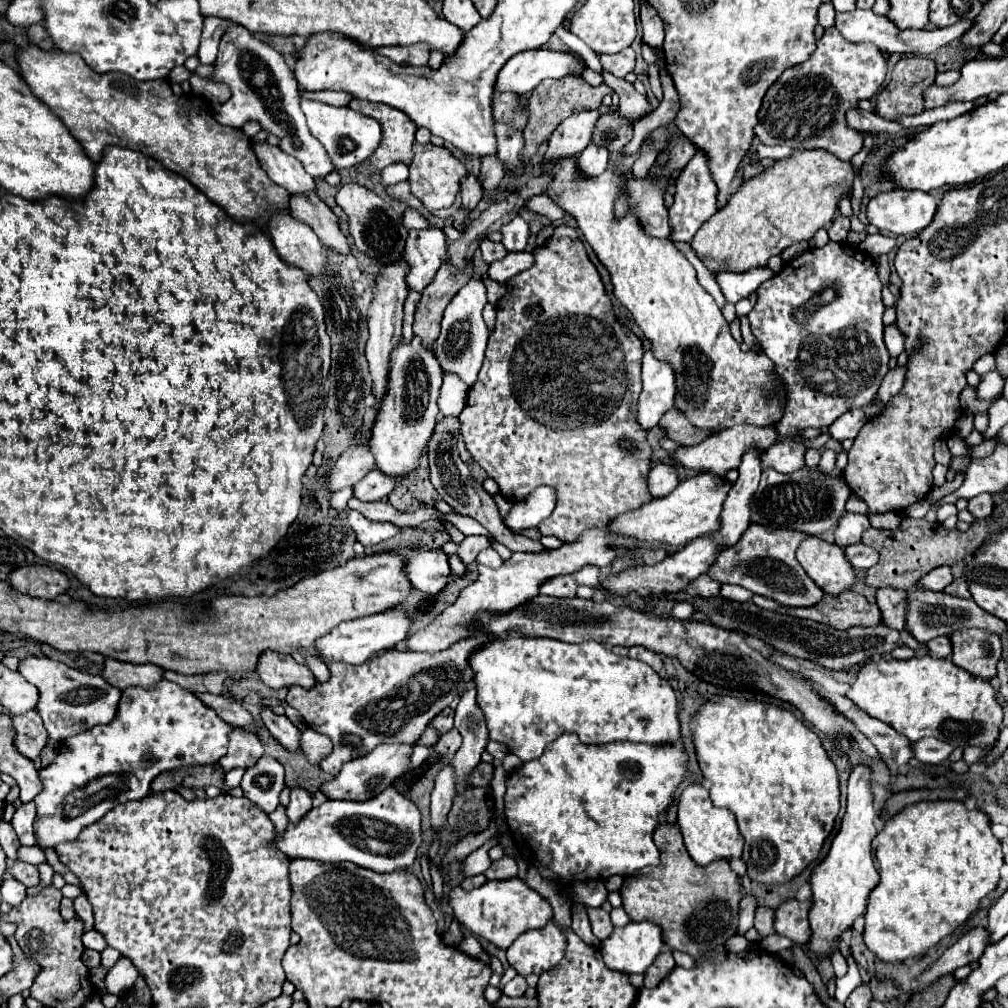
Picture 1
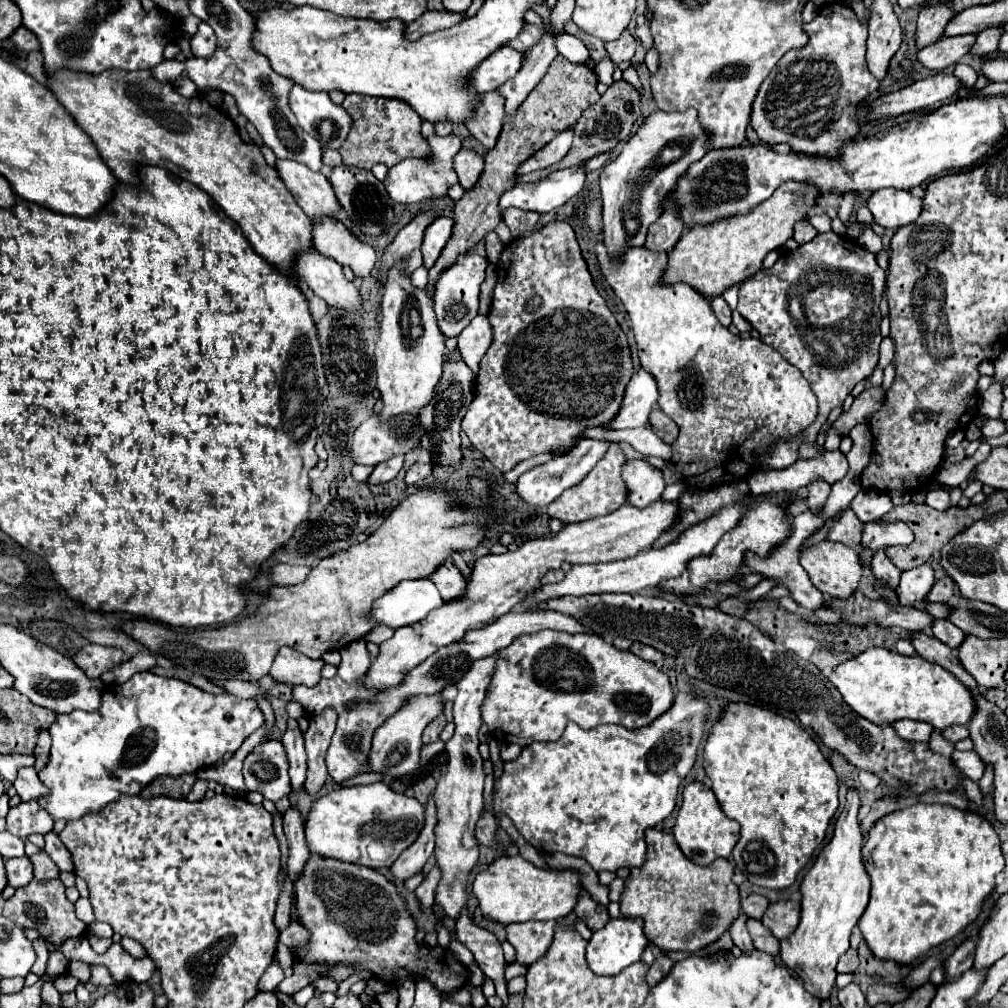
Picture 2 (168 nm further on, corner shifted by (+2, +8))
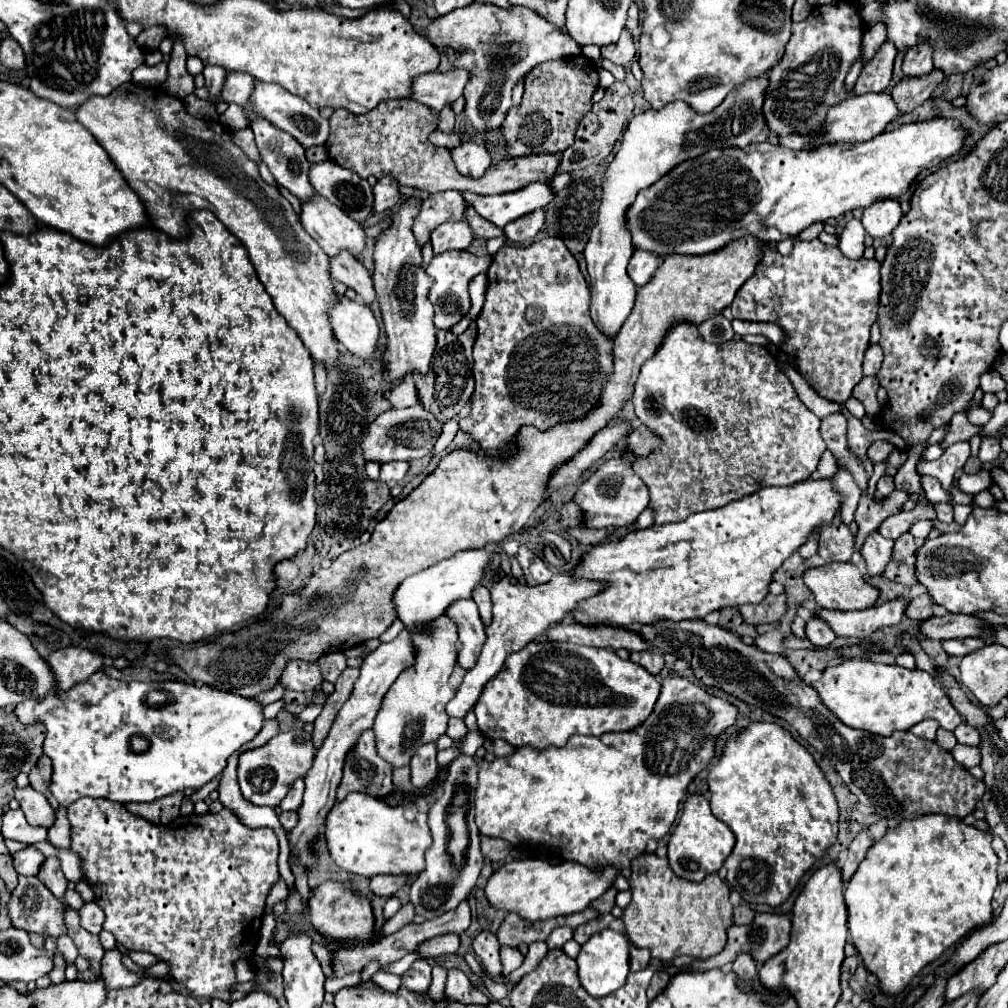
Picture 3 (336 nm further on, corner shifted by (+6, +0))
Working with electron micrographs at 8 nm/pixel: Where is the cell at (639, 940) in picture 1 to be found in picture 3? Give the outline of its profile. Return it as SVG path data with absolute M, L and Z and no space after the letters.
M602 930L596 932L594 936L590 936L590 940L580 948L580 954L576 958L578 964L578 978L582 988L594 996L594 998L602 998L612 994L614 990L622 988L622 984L628 978L630 972L630 962L628 962L628 938L624 934L618 934L614 930Z

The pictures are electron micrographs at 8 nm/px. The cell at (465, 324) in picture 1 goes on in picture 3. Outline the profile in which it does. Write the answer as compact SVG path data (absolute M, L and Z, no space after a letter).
M448 250L432 258L428 264L428 274L434 278L434 286L430 290L430 300L434 304L434 324L436 328L452 328L456 322L462 320L462 316L470 308L470 296L468 296L468 282L472 276L486 272L490 266L492 256L474 256L466 250Z

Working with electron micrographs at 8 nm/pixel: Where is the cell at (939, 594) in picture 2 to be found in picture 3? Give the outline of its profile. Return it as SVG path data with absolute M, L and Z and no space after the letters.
M918 596L918 598L912 598L906 606L906 612L904 612L908 618L912 620L926 620L928 616L932 616L932 600L930 596Z

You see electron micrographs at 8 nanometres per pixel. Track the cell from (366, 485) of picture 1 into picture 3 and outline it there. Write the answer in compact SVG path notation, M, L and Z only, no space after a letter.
M388 462L388 464L382 464L380 480L388 482L390 486L394 486L394 484L398 484L406 476L408 468L410 468L408 462Z

